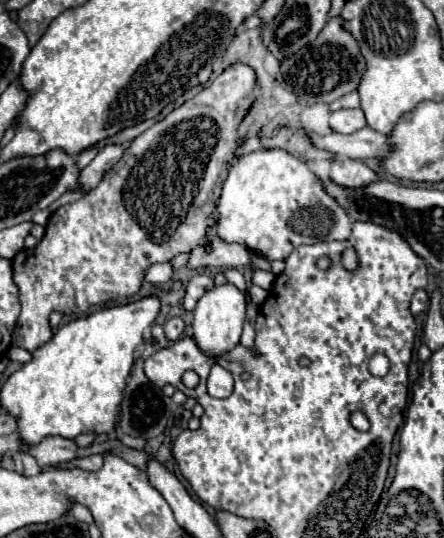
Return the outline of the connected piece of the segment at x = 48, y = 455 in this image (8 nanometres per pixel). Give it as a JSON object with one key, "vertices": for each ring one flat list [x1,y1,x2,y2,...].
{"vertices":[[46,437,40,445,36,445,36,447,22,445,22,449,26,453,30,453,32,457,36,457,38,465,42,465,42,467,72,461,76,457,76,453,78,453,76,441,64,439,64,437]]}

